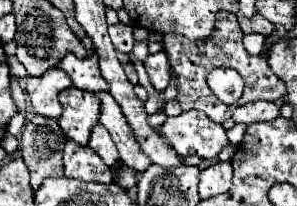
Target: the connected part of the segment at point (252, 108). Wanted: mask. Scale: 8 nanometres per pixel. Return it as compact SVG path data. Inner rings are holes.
M249 102L233 112L233 120L237 124L253 124L253 122L269 122L279 116L279 108L273 102Z

